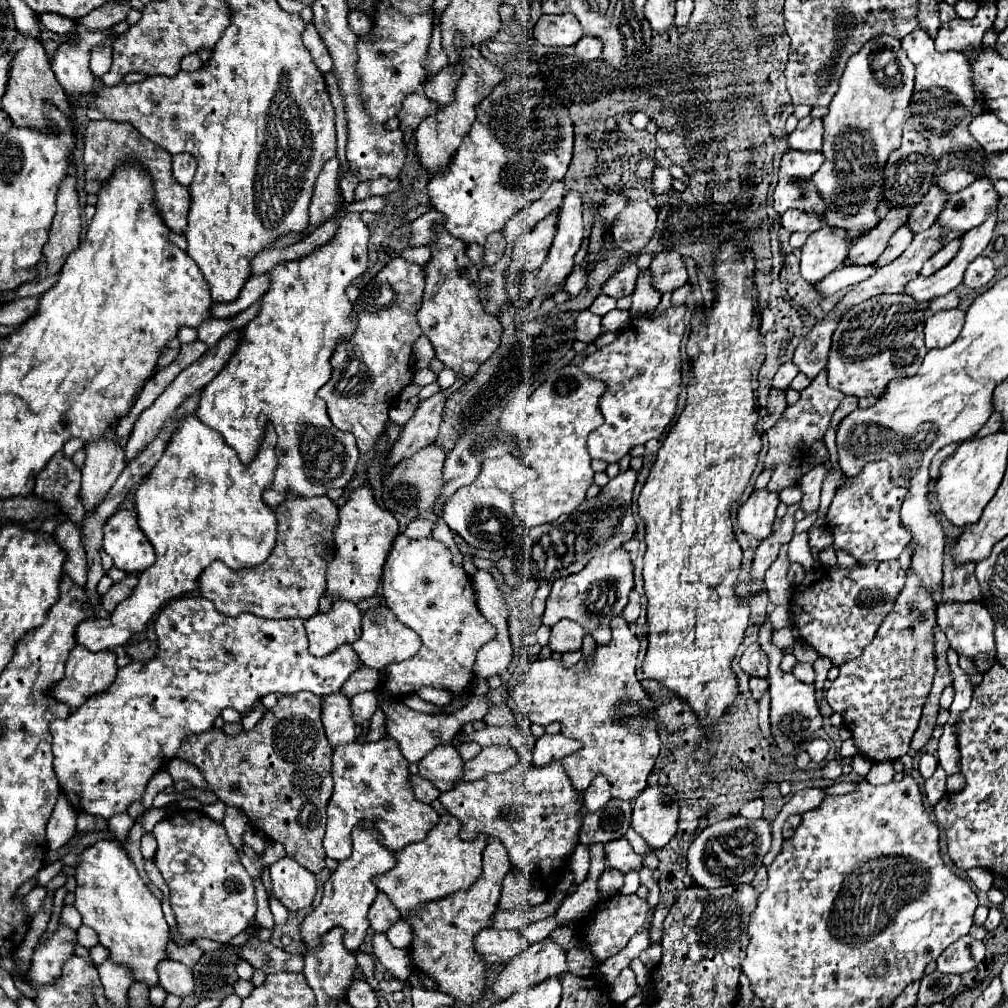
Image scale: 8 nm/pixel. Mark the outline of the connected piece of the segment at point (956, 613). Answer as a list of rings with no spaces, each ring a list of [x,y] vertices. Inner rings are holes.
[[[981,602],[939,604],[937,624],[959,656],[975,660],[979,652],[985,652],[995,658],[995,624]]]

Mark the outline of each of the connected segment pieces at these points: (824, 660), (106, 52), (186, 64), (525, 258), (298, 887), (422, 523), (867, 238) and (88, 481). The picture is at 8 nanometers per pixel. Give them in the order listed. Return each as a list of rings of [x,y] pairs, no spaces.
[[[819,656],[817,662],[813,664],[815,674],[817,674],[817,682],[815,682],[815,686],[817,686],[817,690],[815,690],[817,700],[821,700],[821,696],[823,696],[823,688],[825,688],[823,684],[825,684],[825,680],[827,680],[827,672],[829,672],[831,666],[833,666],[833,662],[831,662],[827,656]]]
[[[107,40],[105,44],[97,46],[93,52],[91,52],[91,72],[95,76],[103,76],[109,68],[111,68],[111,42],[113,40]]]
[[[189,54],[189,56],[183,56],[183,60],[181,60],[181,70],[187,70],[187,72],[193,72],[201,66],[203,66],[203,62],[201,62],[199,54]]]
[[[557,212],[549,214],[545,220],[541,220],[529,234],[523,234],[515,242],[515,250],[511,256],[511,266],[507,268],[509,274],[517,274],[521,270],[537,272],[551,248],[553,242],[553,228],[555,228]]]
[[[289,856],[277,860],[277,864],[271,864],[269,872],[273,894],[287,910],[303,910],[311,906],[317,892],[317,880],[313,872],[299,866]]]
[[[413,520],[407,528],[405,528],[405,536],[411,540],[419,540],[425,536],[431,536],[433,524],[429,520]]]
[[[893,210],[893,212],[889,212],[873,230],[865,232],[863,236],[859,236],[853,242],[847,260],[851,264],[857,264],[857,266],[861,266],[861,264],[873,264],[883,254],[889,236],[901,224],[907,222],[907,216],[909,216],[909,210]]]
[[[109,428],[103,438],[87,444],[85,448],[87,460],[83,466],[83,478],[81,478],[81,490],[79,498],[87,512],[93,512],[105,494],[115,484],[117,476],[125,468],[125,454],[119,442],[113,436],[113,430]]]

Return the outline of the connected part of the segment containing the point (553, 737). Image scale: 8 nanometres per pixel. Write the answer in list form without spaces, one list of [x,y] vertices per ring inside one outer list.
[[[543,734],[535,742],[533,762],[537,766],[545,766],[545,764],[561,760],[567,754],[573,754],[579,748],[581,748],[581,742],[571,740],[571,738],[563,736],[563,734]]]

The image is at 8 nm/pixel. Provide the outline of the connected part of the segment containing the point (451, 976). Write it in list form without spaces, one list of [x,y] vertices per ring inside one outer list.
[[[489,838],[483,852],[483,876],[467,892],[457,892],[435,904],[429,904],[421,908],[419,914],[409,918],[415,932],[415,940],[411,946],[415,966],[421,972],[433,976],[441,992],[451,994],[453,998],[463,1000],[467,1004],[481,998],[485,978],[485,962],[477,958],[473,950],[473,936],[481,928],[489,926],[491,914],[497,910],[497,902],[501,896],[501,882],[509,870],[511,864],[505,846],[499,840]]]

